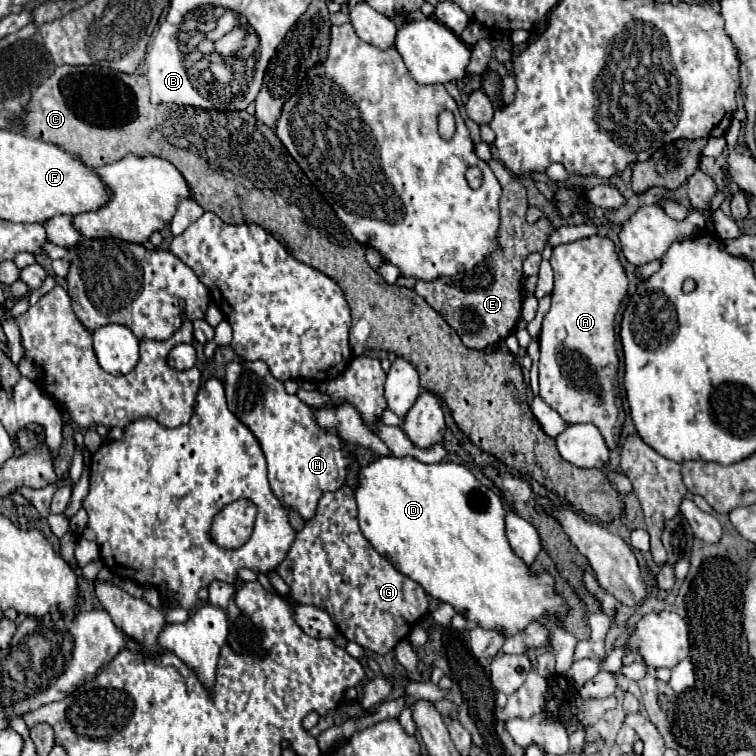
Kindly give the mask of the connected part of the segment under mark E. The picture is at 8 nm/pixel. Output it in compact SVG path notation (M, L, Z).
M490 160L488 166L502 186L500 228L496 234L498 248L464 274L456 274L452 278L444 276L434 282L418 280L414 286L416 294L422 296L458 332L464 344L476 350L500 342L514 330L522 308L522 262L528 254L542 252L546 246L546 218L536 224L526 222L526 188L500 160Z

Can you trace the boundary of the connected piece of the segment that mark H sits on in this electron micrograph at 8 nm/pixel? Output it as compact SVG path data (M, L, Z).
M262 360L230 362L226 366L224 386L226 386L226 398L228 398L230 412L236 414L236 418L242 420L252 430L252 434L258 438L258 442L262 446L262 452L264 452L266 462L268 462L268 482L270 482L274 496L284 506L298 510L298 514L304 520L312 518L316 512L318 500L326 492L332 492L332 490L336 492L338 488L342 488L346 484L346 476L350 472L350 466L356 460L354 452L346 446L346 440L338 434L332 434L328 428L320 428L314 420L314 412L318 408L302 402L296 394L288 394L284 384L270 374L266 362L262 362Z

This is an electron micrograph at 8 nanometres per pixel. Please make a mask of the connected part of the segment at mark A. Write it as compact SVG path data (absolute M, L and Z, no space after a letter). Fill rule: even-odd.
M602 236L582 238L556 246L550 258L554 268L552 306L542 322L540 342L540 396L566 424L592 422L602 432L606 446L616 448L624 414L616 404L618 356L614 318L626 296L628 278L612 240Z

